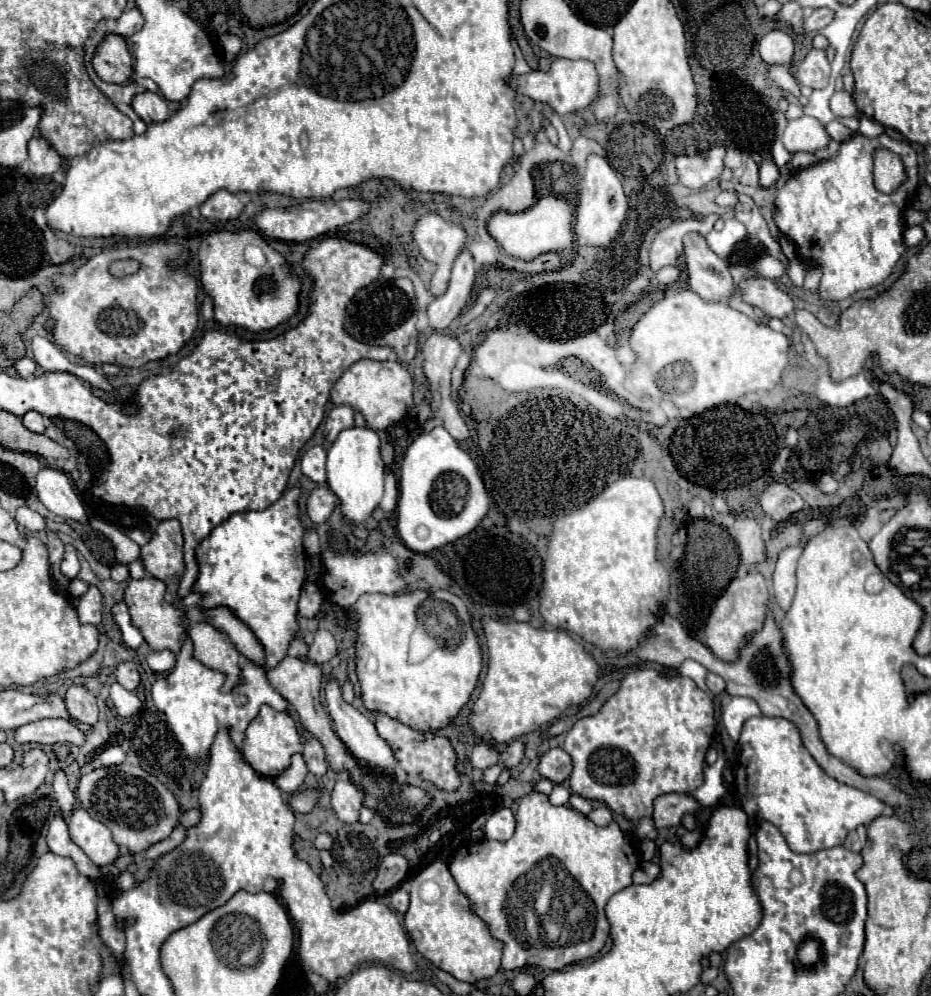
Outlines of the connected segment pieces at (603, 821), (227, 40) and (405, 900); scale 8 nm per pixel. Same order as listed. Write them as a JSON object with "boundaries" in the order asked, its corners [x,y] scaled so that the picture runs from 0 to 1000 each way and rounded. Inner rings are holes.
{"boundaries":[[[[643,808],[643,810],[635,812],[635,816],[633,816],[631,820],[633,820],[639,828],[646,828],[646,830],[658,824],[658,818],[656,818],[656,814],[654,814],[650,808]]],[[[240,33],[240,35],[235,37],[235,45],[237,45],[237,49],[240,49],[240,59],[242,59],[244,63],[248,63],[248,61],[255,57],[255,53],[259,51],[261,39],[255,37],[255,35],[250,35],[250,33]]],[[[426,891],[422,897],[420,897],[420,909],[429,915],[429,917],[435,917],[437,911],[439,911],[439,897],[435,891]]]]}

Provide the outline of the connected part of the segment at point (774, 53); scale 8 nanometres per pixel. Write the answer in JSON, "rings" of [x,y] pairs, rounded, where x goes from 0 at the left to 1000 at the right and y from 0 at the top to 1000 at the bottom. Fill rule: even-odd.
{"rings":[[[828,31],[815,41],[817,59],[826,65],[845,65],[852,63],[852,39],[843,31]]]}

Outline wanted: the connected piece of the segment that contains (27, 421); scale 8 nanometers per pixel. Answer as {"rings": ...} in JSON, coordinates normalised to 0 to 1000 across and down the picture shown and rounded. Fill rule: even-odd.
{"rings":[[[29,413],[29,415],[25,417],[25,427],[27,427],[31,433],[38,433],[38,435],[46,435],[46,433],[48,433],[46,417],[40,415],[40,413]]]}

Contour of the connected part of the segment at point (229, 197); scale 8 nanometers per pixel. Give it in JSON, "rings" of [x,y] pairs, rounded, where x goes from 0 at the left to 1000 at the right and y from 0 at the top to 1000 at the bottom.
{"rings":[[[233,192],[229,194],[216,208],[214,208],[216,216],[222,220],[235,220],[235,222],[246,222],[246,220],[255,220],[261,212],[261,204],[255,200],[252,194],[248,192]]]}

